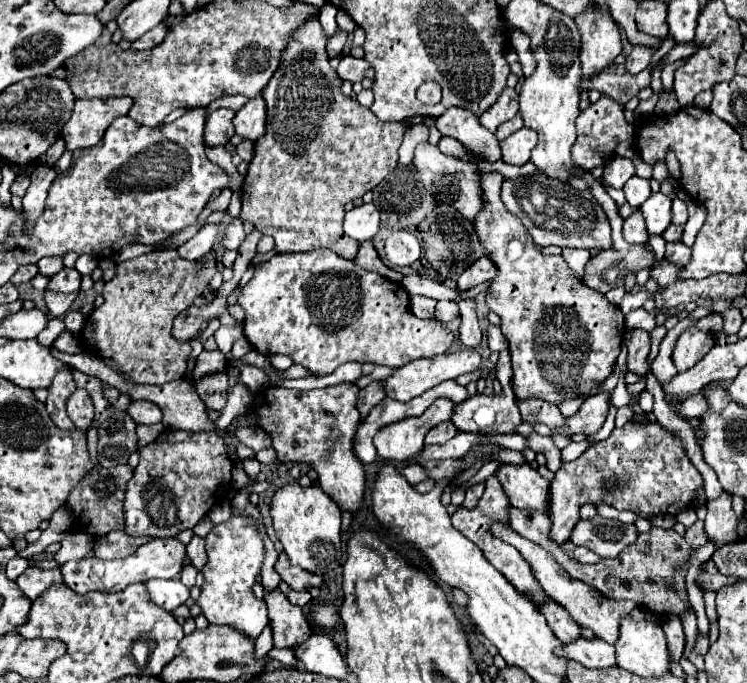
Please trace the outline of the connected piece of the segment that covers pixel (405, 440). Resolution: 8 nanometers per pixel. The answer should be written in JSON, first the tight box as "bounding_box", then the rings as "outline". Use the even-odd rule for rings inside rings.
{"bounding_box":[374,399,454,463],"outline":[[[436,399],[428,411],[424,411],[420,417],[402,419],[398,423],[392,423],[390,427],[384,427],[374,437],[374,447],[378,455],[386,461],[402,463],[418,455],[424,447],[424,435],[442,421],[448,421],[452,417],[454,403],[450,399]]]}

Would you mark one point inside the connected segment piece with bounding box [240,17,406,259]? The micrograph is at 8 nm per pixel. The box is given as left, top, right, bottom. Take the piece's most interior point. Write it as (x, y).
(321, 150)

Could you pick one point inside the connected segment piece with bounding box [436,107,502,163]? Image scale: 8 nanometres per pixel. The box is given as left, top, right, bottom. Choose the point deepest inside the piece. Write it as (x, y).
(462, 125)

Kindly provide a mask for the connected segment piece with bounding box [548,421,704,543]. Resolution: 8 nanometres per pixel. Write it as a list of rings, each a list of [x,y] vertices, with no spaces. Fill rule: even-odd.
[[[630,421],[622,429],[614,429],[604,441],[598,441],[576,461],[564,463],[550,483],[552,539],[564,543],[570,539],[572,527],[580,521],[580,507],[586,503],[606,503],[618,511],[636,511],[650,515],[678,515],[692,501],[704,479],[686,455],[684,443],[658,421]]]

